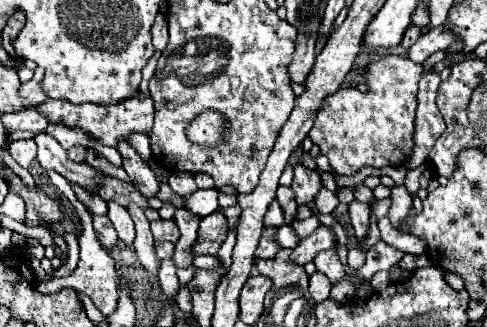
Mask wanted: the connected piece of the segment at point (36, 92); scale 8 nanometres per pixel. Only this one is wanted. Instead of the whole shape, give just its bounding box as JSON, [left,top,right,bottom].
[21,67,49,105]

